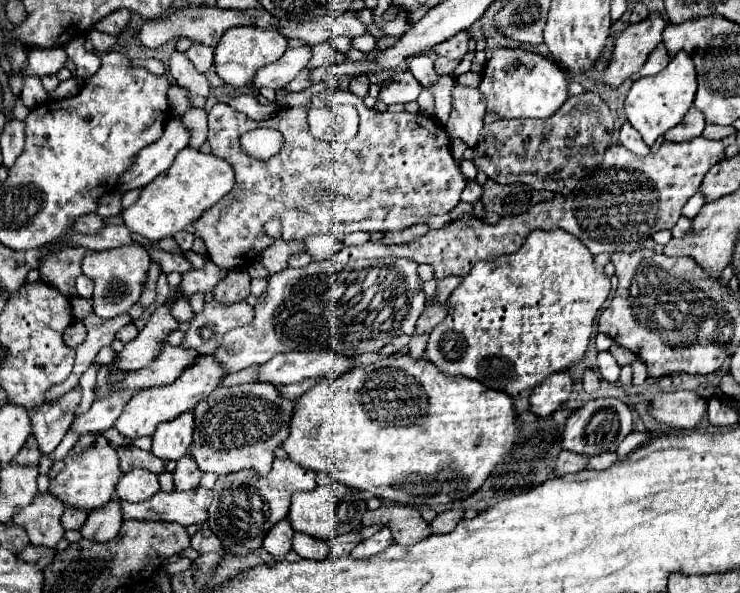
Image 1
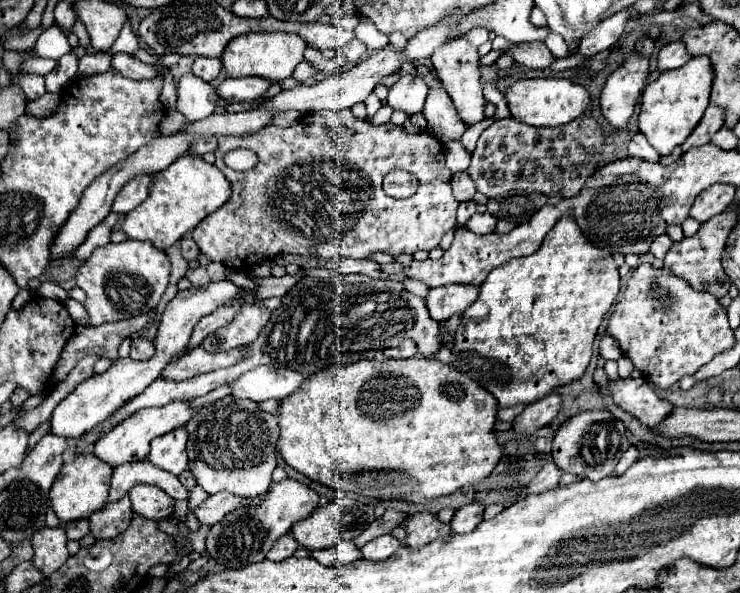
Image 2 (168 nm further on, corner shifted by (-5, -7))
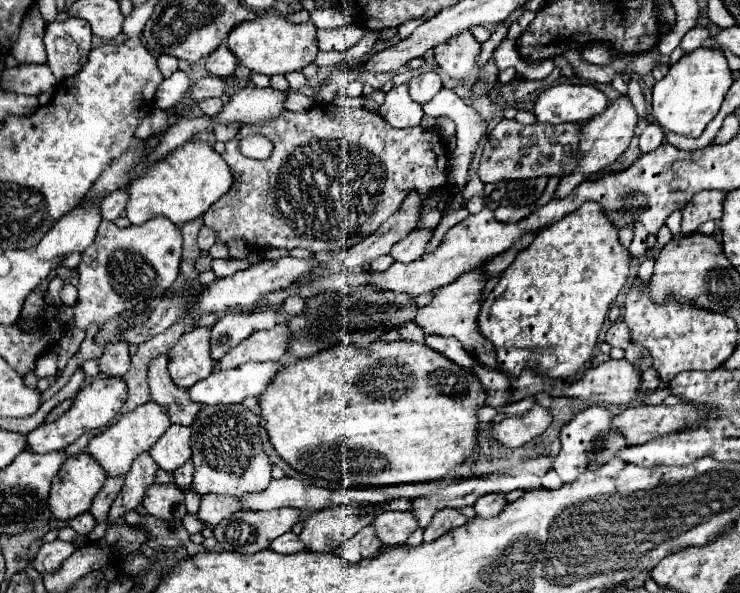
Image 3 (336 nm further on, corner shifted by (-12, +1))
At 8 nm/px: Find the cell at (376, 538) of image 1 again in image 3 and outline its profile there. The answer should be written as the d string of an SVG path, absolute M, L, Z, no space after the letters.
M380 512L374 520L378 538L384 546L402 546L408 536L418 528L416 518L410 512Z

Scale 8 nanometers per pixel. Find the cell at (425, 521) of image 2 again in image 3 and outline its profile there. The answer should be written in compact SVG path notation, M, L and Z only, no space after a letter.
M444 508L438 510L430 522L430 526L424 530L424 542L434 542L436 538L440 538L442 534L450 532L452 528L464 526L468 522L466 516L460 514L460 510L452 510L452 508Z

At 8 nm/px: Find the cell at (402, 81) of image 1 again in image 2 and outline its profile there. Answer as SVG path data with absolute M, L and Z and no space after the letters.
M399 78L389 90L387 104L393 110L403 110L405 114L417 114L423 110L427 90L429 88L423 78Z

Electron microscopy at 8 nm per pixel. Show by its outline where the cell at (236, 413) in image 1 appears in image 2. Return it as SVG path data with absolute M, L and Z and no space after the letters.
M225 396L213 404L199 408L197 416L185 426L189 432L187 454L189 454L189 470L195 474L197 484L207 492L231 492L237 496L263 496L271 486L271 472L277 466L277 440L279 440L279 416L267 414L259 408L257 402L251 400L233 400L233 396Z

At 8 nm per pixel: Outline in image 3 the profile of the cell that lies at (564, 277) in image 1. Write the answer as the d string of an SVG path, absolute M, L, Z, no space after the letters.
M584 202L576 212L540 230L530 248L520 252L508 266L480 310L478 326L496 348L500 370L518 376L524 368L530 368L550 378L572 378L590 360L608 308L628 278L628 266L628 248L618 242L618 228L596 202Z

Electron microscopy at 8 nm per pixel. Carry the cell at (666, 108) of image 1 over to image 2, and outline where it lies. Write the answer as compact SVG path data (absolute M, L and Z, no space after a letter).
M707 56L691 58L685 66L677 70L669 70L661 74L655 82L651 82L641 96L641 112L639 112L639 132L647 136L649 144L659 154L671 154L675 146L683 144L689 132L701 120L705 108L709 106L709 92L713 82L713 70Z

